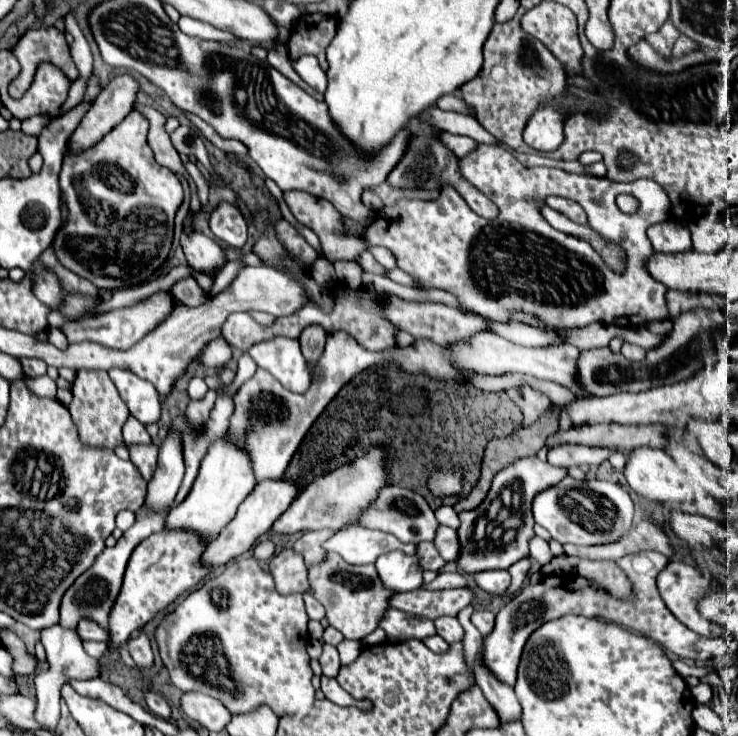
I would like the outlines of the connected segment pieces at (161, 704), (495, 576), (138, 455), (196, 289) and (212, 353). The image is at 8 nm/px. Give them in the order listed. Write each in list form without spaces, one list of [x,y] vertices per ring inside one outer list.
[[[147,691],[147,693],[145,693],[145,703],[147,703],[149,711],[153,711],[155,715],[159,715],[159,717],[163,717],[163,719],[169,719],[171,709],[169,709],[167,701],[165,701],[159,693],[155,693],[155,691]]]
[[[481,571],[481,573],[473,573],[473,581],[485,593],[501,595],[509,587],[511,577],[507,571]]]
[[[131,445],[129,453],[131,453],[131,461],[135,469],[139,471],[139,475],[145,481],[151,481],[155,467],[157,467],[157,445],[139,445],[139,447]]]
[[[185,277],[171,287],[171,295],[183,305],[201,305],[201,301],[205,301],[205,295],[201,295],[201,291],[203,289],[193,277]]]
[[[219,337],[217,341],[211,341],[201,353],[201,363],[205,363],[207,367],[213,367],[213,369],[225,367],[229,363],[229,359],[231,359],[231,347],[223,337]]]

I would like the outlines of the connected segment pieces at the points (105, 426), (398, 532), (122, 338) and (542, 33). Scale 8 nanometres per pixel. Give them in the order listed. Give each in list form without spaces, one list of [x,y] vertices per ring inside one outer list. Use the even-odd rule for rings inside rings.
[[[79,369],[77,371],[69,413],[79,429],[81,441],[85,445],[115,449],[115,445],[121,443],[121,425],[127,421],[127,405],[119,397],[119,391],[117,391],[115,383],[109,379],[107,371],[103,371],[103,369],[91,369],[91,371]]]
[[[389,485],[379,493],[377,503],[373,503],[369,509],[365,509],[365,513],[361,513],[359,517],[359,527],[367,527],[367,529],[379,529],[379,531],[387,531],[395,537],[399,537],[403,543],[415,543],[419,545],[421,541],[433,541],[435,533],[437,533],[437,519],[433,509],[427,505],[427,501],[411,491],[411,489],[403,489],[397,485]]]
[[[159,291],[153,293],[151,297],[125,307],[125,309],[115,309],[109,313],[103,313],[99,317],[93,319],[81,319],[81,321],[73,321],[61,327],[61,331],[65,333],[69,343],[79,343],[79,341],[93,341],[111,349],[121,349],[127,351],[129,347],[133,347],[137,341],[141,341],[151,329],[155,329],[175,307],[175,299],[167,293],[167,291]]]
[[[541,3],[541,5],[537,5],[537,9],[531,9],[523,15],[521,29],[527,35],[533,35],[537,41],[541,41],[555,55],[555,59],[561,61],[561,65],[569,77],[583,73],[583,69],[581,69],[583,49],[581,49],[579,37],[577,37],[577,19],[573,17],[573,13],[569,13],[569,9],[565,9],[563,5],[557,5],[557,3]]]

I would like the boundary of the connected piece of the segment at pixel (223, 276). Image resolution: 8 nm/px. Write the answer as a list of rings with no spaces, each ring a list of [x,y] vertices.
[[[235,259],[235,261],[227,263],[227,267],[213,281],[213,293],[219,293],[219,291],[223,291],[223,289],[227,289],[231,285],[235,275],[239,273],[239,265],[241,265],[241,259]]]

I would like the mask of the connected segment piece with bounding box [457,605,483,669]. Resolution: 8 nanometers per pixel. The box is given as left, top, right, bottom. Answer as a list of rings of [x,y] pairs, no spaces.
[[[467,605],[467,607],[465,607],[459,615],[457,615],[457,619],[459,619],[461,627],[465,629],[463,645],[465,645],[465,659],[467,659],[469,669],[473,669],[473,657],[477,655],[477,649],[479,649],[479,647],[481,647],[481,643],[483,643],[481,633],[479,633],[479,631],[473,627],[473,623],[469,621],[471,613],[473,613],[473,605]]]

